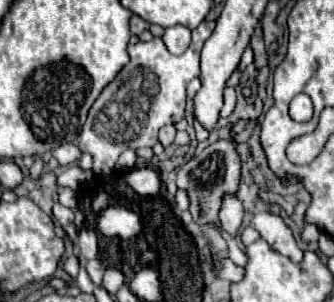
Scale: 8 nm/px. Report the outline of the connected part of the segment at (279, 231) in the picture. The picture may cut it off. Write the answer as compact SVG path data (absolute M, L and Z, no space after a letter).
M259 212L253 216L251 226L261 232L261 238L267 240L273 250L291 258L297 264L303 262L303 252L297 248L297 242L293 238L291 230L285 226L285 222L279 216L275 216L271 212Z

